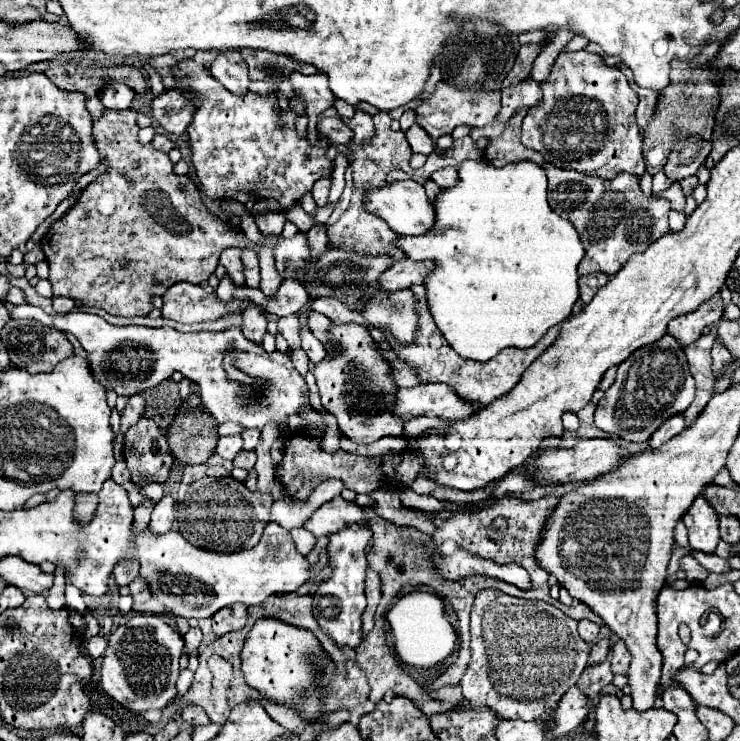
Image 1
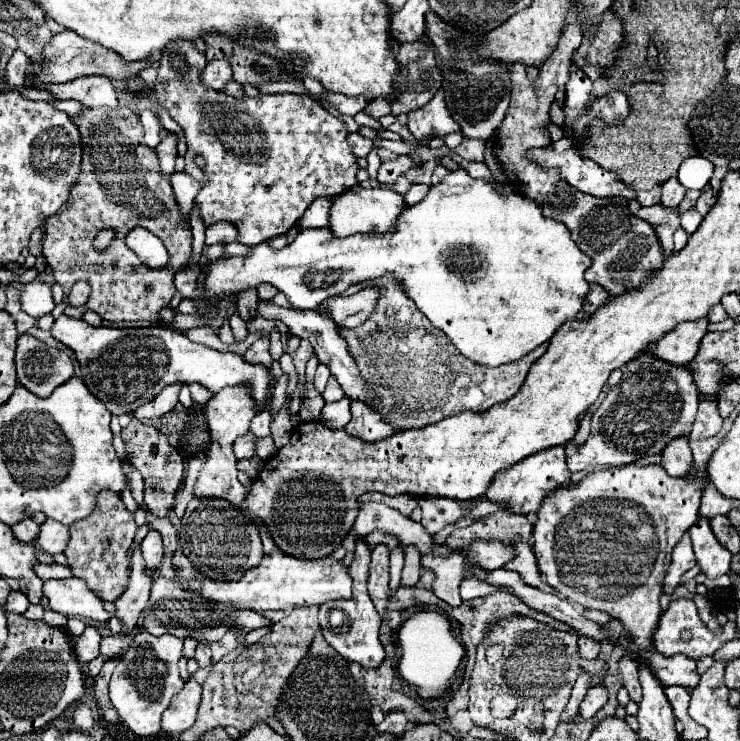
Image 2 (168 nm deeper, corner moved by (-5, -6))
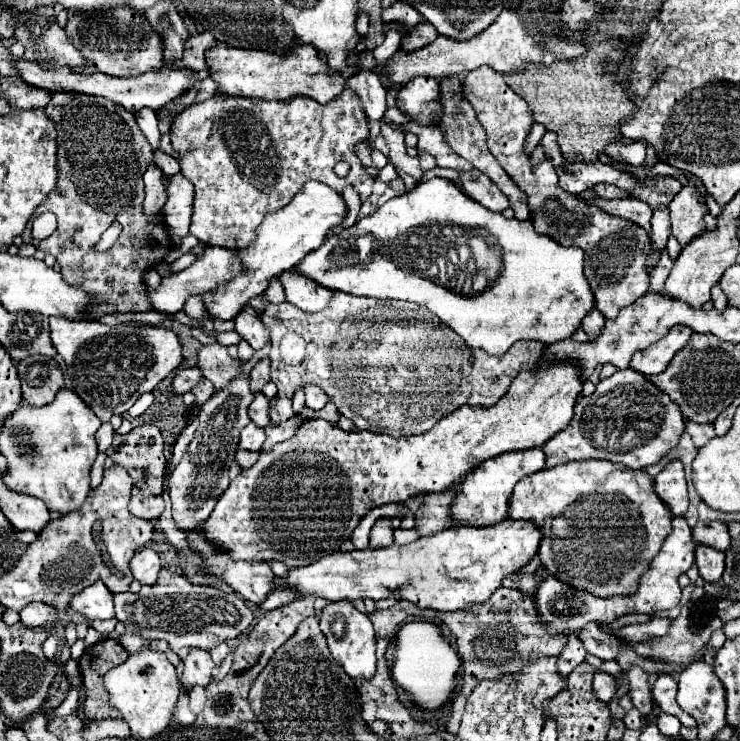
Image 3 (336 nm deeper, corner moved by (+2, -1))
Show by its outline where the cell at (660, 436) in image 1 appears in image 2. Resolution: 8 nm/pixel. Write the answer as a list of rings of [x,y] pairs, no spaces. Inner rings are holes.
[[[687,437],[673,439],[663,451],[663,461],[661,467],[671,475],[671,477],[687,477],[689,471],[693,469],[693,457],[691,449],[687,445]]]

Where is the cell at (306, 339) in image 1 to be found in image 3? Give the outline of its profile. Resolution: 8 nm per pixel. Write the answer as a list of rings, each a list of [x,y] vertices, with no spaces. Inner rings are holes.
[[[304,386],[306,392],[306,406],[312,410],[320,410],[326,404],[326,392],[320,386]]]

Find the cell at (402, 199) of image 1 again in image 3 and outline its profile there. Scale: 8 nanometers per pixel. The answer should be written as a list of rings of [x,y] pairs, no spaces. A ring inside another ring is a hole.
[[[308,182],[288,206],[282,210],[268,214],[262,226],[258,228],[258,238],[242,250],[240,258],[246,266],[246,274],[234,278],[230,284],[216,288],[212,294],[204,296],[204,306],[212,318],[232,320],[240,310],[246,308],[248,300],[262,294],[268,282],[274,276],[280,276],[286,270],[292,270],[308,252],[320,248],[320,244],[332,234],[336,226],[340,226],[348,216],[348,206],[344,196],[330,190],[322,182]]]

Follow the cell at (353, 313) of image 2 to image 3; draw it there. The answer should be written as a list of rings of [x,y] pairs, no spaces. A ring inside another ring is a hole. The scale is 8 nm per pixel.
[[[294,272],[280,274],[280,282],[284,284],[286,300],[304,312],[324,310],[328,306],[330,298],[334,298],[332,290],[326,290],[326,288],[318,286],[316,282],[312,282],[310,278],[294,274]]]

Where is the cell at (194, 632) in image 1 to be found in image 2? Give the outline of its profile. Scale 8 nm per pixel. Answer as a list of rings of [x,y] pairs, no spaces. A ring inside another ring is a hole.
[[[199,643],[197,651],[195,651],[195,661],[199,663],[199,667],[209,667],[211,665],[211,649],[205,643]]]

